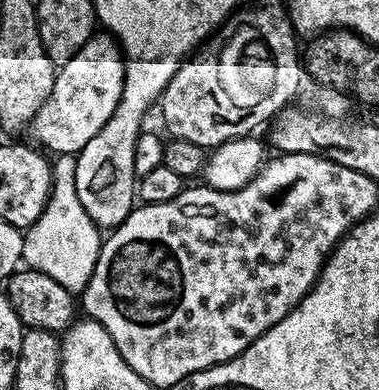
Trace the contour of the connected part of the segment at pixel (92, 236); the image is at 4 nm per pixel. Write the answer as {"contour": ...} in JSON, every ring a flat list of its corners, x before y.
{"contour":[[59,154,53,159,52,192,44,206,43,214,34,225,23,233,23,256,21,261,31,270,42,272,58,281,73,294,83,293,94,264,100,255,102,234,78,198,74,172,77,171,75,154]]}

